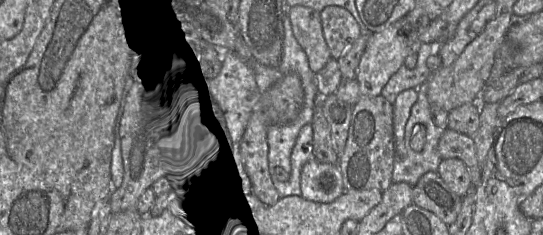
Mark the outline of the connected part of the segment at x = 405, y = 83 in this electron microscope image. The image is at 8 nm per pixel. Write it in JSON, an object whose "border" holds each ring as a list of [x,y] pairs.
{"border":[[[421,42],[415,68],[409,69],[403,64],[389,79],[381,92],[381,96],[393,105],[398,94],[409,89],[417,89],[425,83],[432,73],[427,67],[426,61],[429,56],[435,53],[436,46],[437,45]]]}

